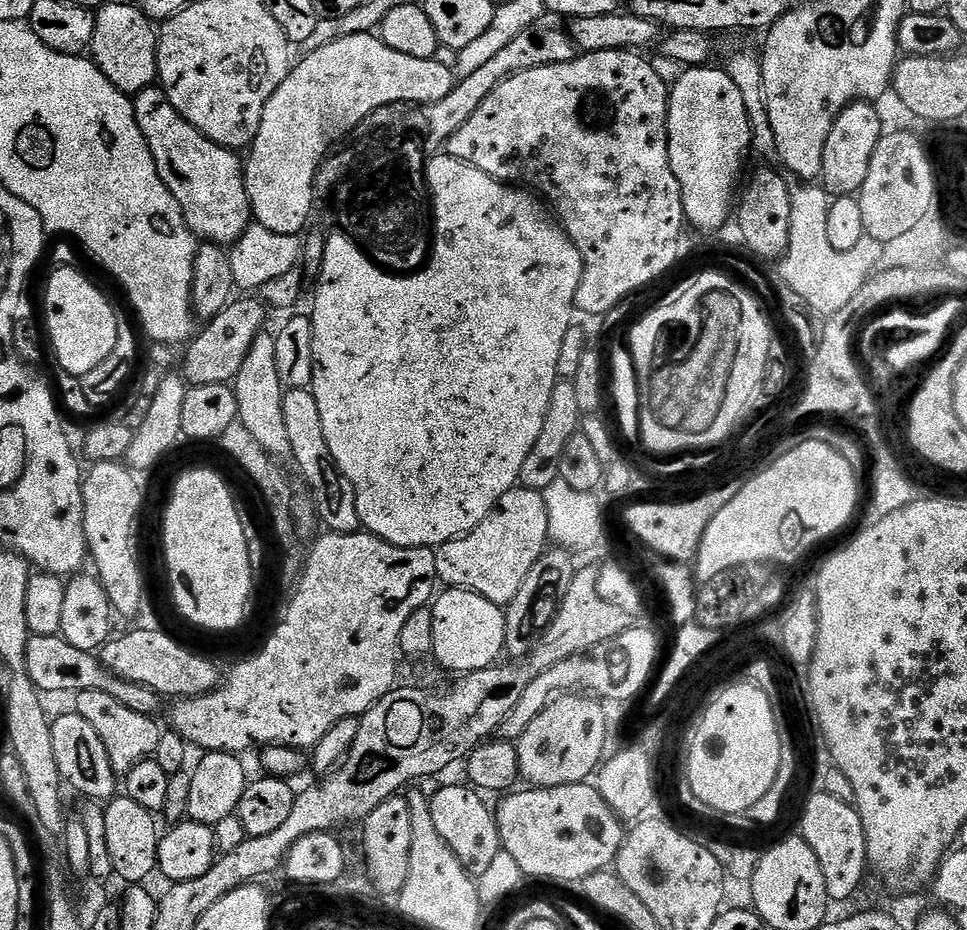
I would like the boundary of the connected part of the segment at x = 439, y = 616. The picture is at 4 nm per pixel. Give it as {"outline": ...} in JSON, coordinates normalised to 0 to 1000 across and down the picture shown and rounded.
{"outline":[[[463,632],[450,642],[446,655],[449,665],[447,705],[461,722],[471,725],[497,722],[512,715],[522,704],[523,665],[518,651],[486,634]]]}

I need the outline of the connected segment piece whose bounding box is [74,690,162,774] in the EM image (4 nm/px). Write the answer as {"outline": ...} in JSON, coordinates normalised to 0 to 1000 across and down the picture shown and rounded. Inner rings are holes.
{"outline":[[[105,742],[80,744],[77,753],[79,753],[77,765],[85,772],[89,772],[97,789],[105,794],[105,802],[110,802],[110,811],[114,811],[114,824],[121,832],[131,832],[139,828],[139,824],[143,824],[145,817],[160,814],[168,783],[160,778],[162,775],[158,771],[133,763],[131,759],[126,759],[126,755],[114,751],[114,746],[105,746]]]}

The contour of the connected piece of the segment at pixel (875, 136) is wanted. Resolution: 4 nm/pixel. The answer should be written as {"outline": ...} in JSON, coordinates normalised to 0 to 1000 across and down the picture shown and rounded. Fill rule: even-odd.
{"outline":[[[902,110],[883,111],[871,118],[862,135],[858,135],[858,148],[854,148],[854,162],[850,165],[848,194],[861,212],[888,208],[889,201],[896,196],[896,187],[900,187],[900,170],[904,170],[904,161],[915,141],[906,115]]]}

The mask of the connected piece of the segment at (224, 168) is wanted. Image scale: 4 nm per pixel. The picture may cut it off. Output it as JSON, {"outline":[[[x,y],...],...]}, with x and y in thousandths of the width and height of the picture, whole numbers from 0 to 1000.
{"outline":[[[164,92],[148,95],[140,100],[137,113],[141,130],[159,166],[168,196],[184,213],[188,230],[196,247],[208,259],[229,265],[239,265],[262,240],[261,218],[252,199],[252,176],[243,162],[213,148],[172,105]]]}

